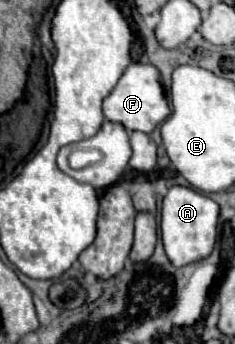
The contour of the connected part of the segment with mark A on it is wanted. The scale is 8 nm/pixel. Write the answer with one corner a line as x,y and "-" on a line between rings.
171,187
167,191
161,209
161,239
167,257
175,263
175,267
185,267
211,255
217,237
217,219
219,205
213,199
189,187

